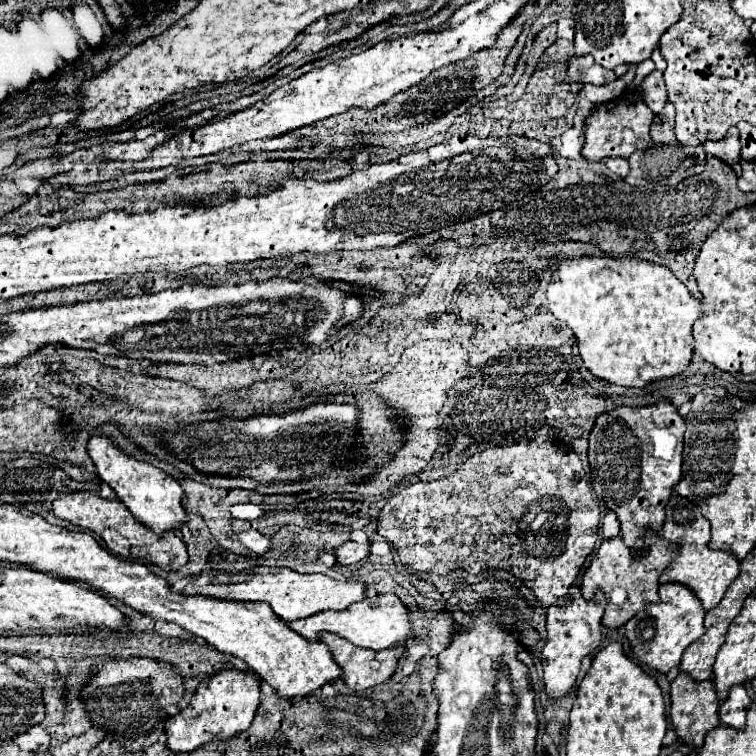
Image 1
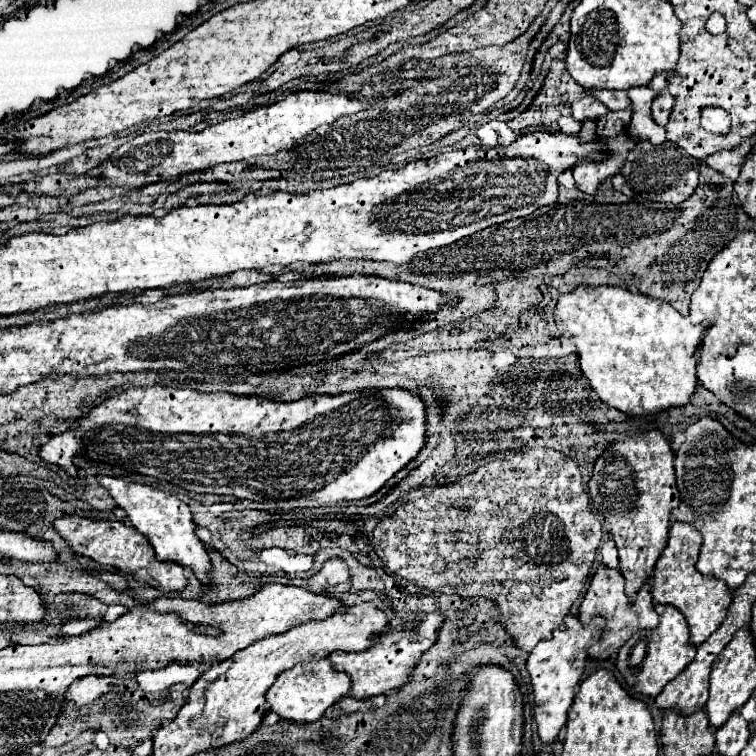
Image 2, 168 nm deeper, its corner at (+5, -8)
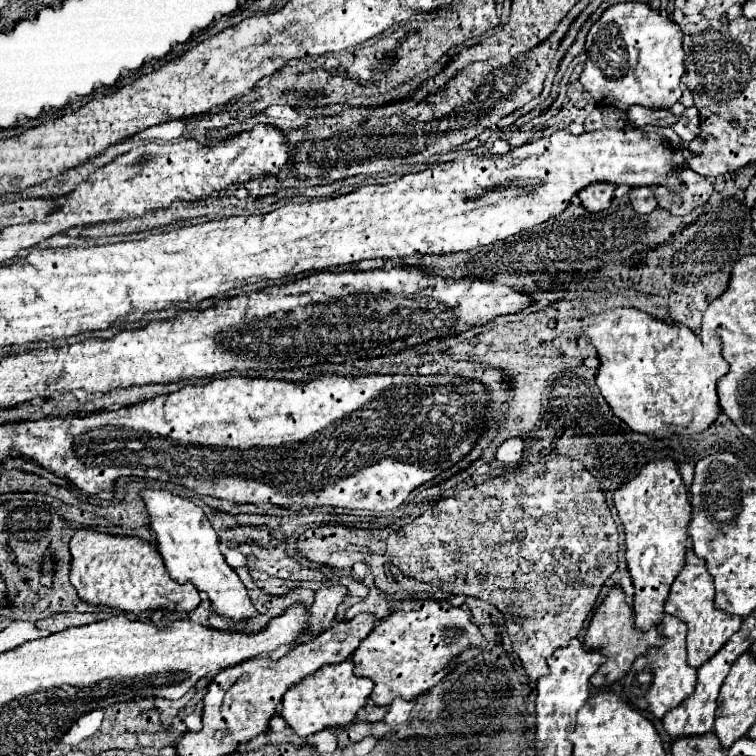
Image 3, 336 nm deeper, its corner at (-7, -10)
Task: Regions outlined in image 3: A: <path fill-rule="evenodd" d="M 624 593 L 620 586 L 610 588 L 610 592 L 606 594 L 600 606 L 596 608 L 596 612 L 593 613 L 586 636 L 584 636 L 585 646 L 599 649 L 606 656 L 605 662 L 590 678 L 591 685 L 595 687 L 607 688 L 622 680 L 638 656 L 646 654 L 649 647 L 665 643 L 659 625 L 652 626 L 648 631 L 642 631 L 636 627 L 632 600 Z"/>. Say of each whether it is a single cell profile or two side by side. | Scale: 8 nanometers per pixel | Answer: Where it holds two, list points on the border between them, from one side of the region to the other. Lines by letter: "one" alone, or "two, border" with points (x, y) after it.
A: one

